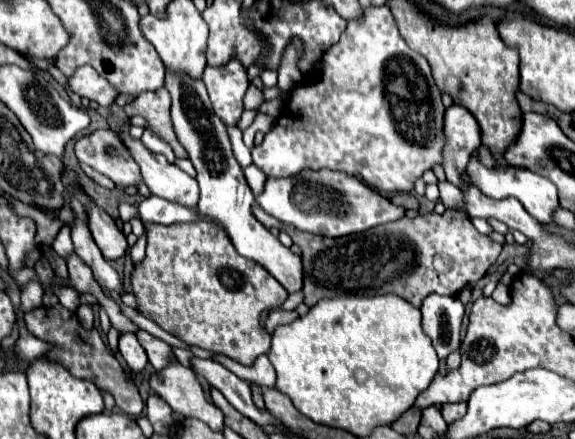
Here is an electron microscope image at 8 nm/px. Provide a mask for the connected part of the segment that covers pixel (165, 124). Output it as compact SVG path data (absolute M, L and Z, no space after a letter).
M160 88L156 92L142 92L132 104L124 106L124 112L132 116L144 116L148 120L148 128L162 136L174 150L176 158L188 158L186 150L178 142L172 120L170 120L170 94L166 88Z

